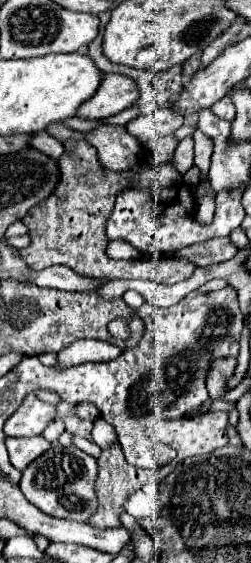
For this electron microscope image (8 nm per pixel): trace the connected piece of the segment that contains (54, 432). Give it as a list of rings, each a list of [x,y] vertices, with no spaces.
[[[55,418],[55,422],[49,422],[49,428],[43,432],[43,436],[49,440],[49,442],[57,442],[57,438],[61,436],[61,432],[65,430],[65,422],[63,418]]]

